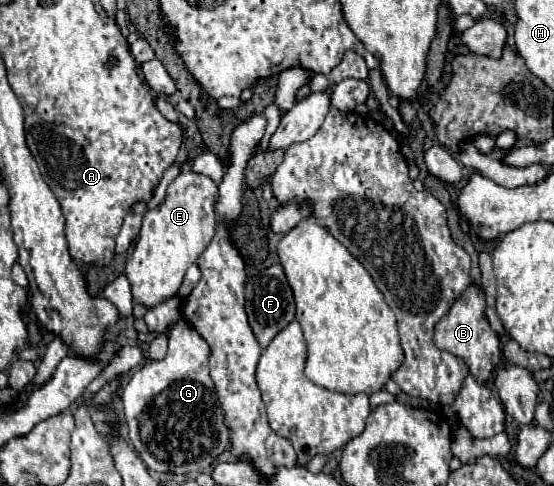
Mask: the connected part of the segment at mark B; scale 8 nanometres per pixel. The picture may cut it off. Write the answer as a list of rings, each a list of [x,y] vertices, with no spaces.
[[[468,286],[464,290],[464,294],[452,304],[452,308],[448,310],[448,314],[436,324],[436,334],[434,334],[434,344],[440,350],[446,350],[454,356],[458,356],[460,360],[464,360],[464,364],[470,368],[470,374],[476,378],[476,382],[486,384],[486,380],[492,376],[494,368],[500,364],[502,354],[500,354],[500,340],[496,336],[496,332],[490,328],[490,324],[484,320],[484,292]]]

